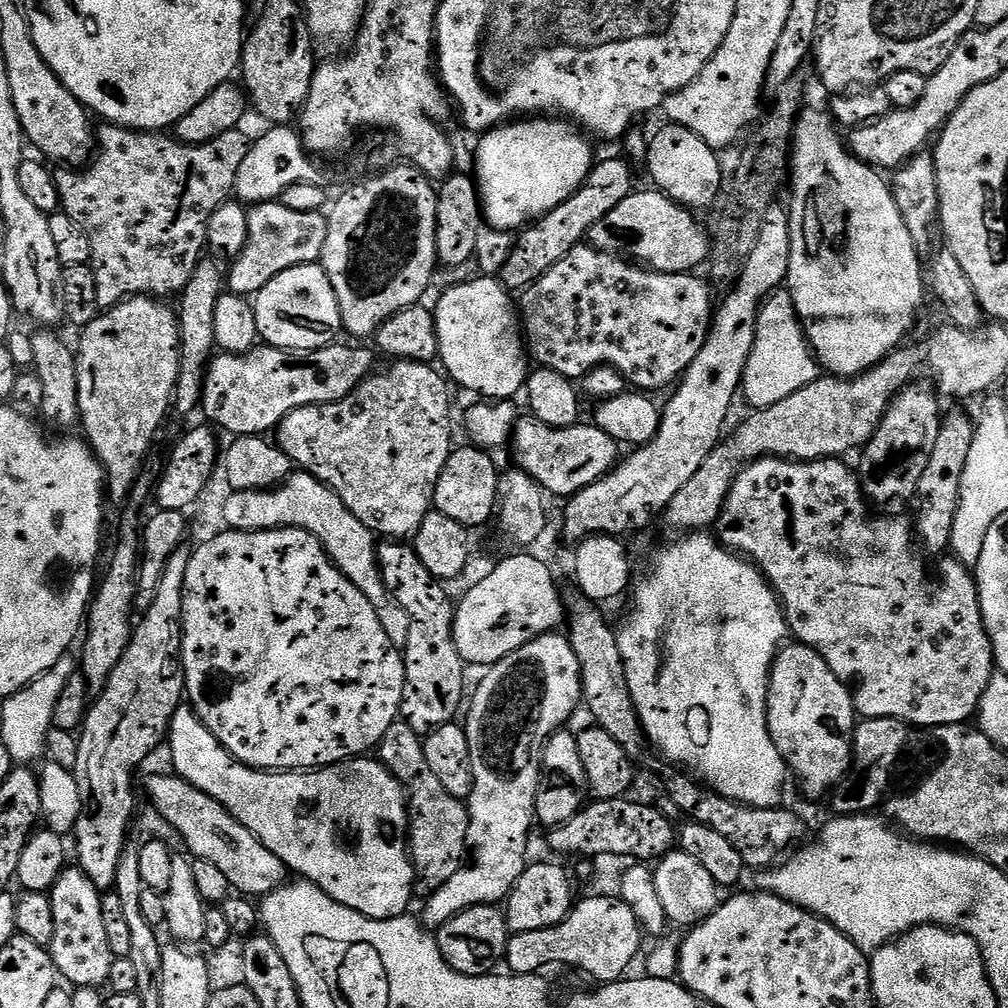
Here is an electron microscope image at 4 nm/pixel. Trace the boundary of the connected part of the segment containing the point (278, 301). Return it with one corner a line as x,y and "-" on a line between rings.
319,263
282,270
278,278
266,282
254,297
256,330
259,339
273,348
305,352
325,348
341,335
342,321
334,286

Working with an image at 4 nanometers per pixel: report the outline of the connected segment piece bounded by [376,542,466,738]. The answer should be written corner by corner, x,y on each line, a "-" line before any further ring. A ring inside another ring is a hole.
384,542
379,545
376,549
376,557
380,563
380,569
382,570
382,578
386,582
388,592
391,596
396,599
402,606
402,610
406,610
406,614
410,614
410,638
406,638
406,646
402,649
402,655
404,658
404,697
402,698
402,706
400,707
399,719
403,723
410,726
410,730
414,730
422,738
427,736
428,733
433,732
438,726
446,726
447,724
453,723
457,719
456,715
461,715
462,705
466,700
466,692
464,696
464,671
466,671
466,665
462,657
458,654
458,646
454,642
452,637
452,623
456,617
454,611
454,600
448,597
448,592
443,583
437,580
436,577
430,574
430,570
426,570
426,566
422,566
422,562
418,558
415,547
408,542

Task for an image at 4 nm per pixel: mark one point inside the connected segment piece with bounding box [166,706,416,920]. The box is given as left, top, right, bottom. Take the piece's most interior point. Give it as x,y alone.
344,828

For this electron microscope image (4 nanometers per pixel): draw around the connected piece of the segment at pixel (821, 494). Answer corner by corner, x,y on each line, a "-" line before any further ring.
766,456
762,460
753,460
739,472
728,500
720,512
720,519
714,525
714,535
723,547
747,558
763,572
780,599
784,610
784,621
788,623
788,631
799,643
814,649
824,659
826,666
834,670
834,674
852,693
852,701
857,713
863,719
898,718
903,724
935,730
947,724
968,724
979,713
982,694
986,686
990,686
990,678
994,675
992,643
980,613
980,595
976,589
976,577
969,565
960,563
955,558
944,558
940,564
940,581
932,584
928,572
924,569
925,553
918,547
913,525
904,514
876,514
868,516
869,505
866,503
864,489
860,486
859,475
844,465
840,458
823,460
782,460
774,456

